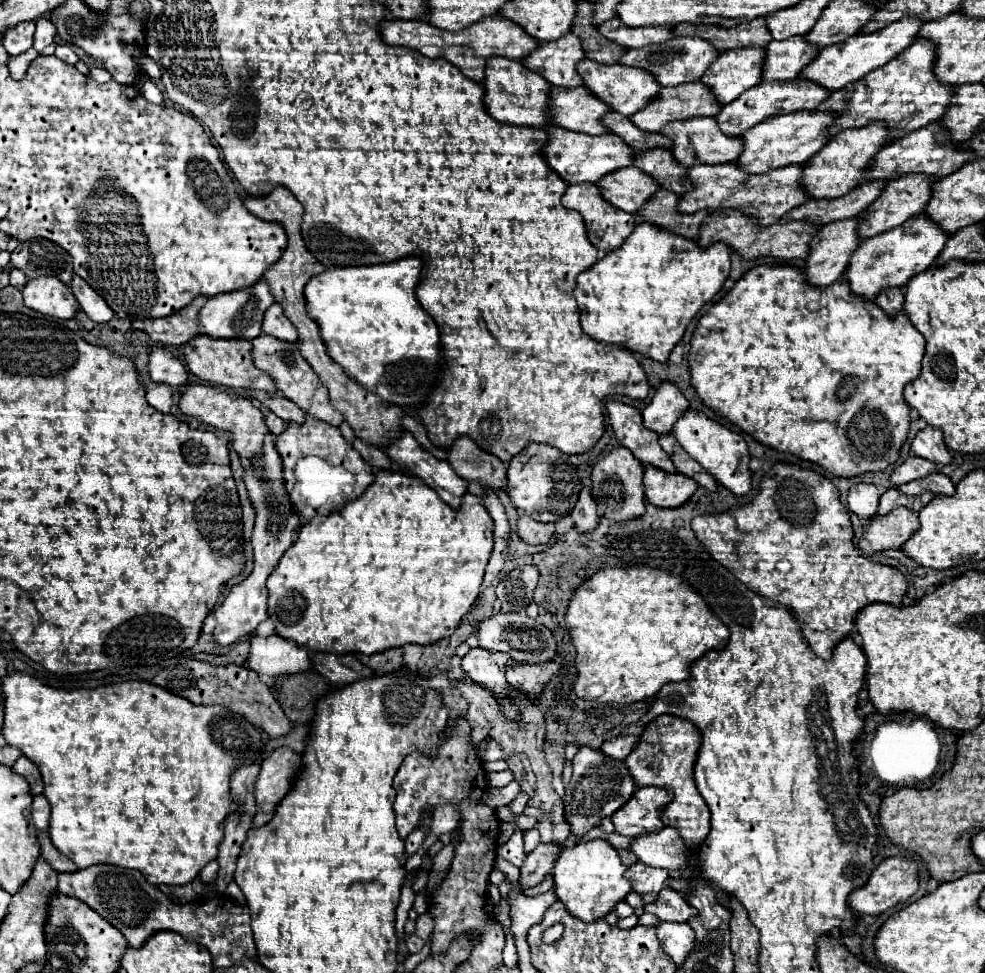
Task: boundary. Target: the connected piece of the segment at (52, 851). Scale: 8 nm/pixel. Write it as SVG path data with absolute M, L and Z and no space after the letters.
M40 832L38 834L38 840L40 840L40 854L42 858L56 870L56 872L72 872L72 870L78 870L76 864L72 864L72 860L68 860L64 854L60 854L54 844L48 840L48 832Z

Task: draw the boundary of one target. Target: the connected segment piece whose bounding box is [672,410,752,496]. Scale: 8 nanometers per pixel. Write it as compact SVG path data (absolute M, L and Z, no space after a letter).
M688 410L674 424L674 432L672 434L678 440L678 444L702 468L706 468L706 472L712 474L716 478L716 482L720 482L724 488L728 488L734 496L746 496L752 490L752 474L750 474L750 468L748 468L750 454L748 454L748 446L746 446L746 442L744 442L744 438L740 434L716 424L706 414L694 412L694 410Z

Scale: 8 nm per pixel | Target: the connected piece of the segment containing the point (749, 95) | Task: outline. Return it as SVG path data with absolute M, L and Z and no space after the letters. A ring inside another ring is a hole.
M786 80L786 82L760 82L758 86L746 90L742 96L738 96L734 102L726 104L720 110L720 116L716 116L716 122L720 124L720 130L728 136L740 136L748 128L754 128L756 124L772 118L772 116L782 116L788 112L800 112L800 110L814 110L822 100L826 100L830 92L826 88L808 84L808 82L798 82L798 80Z

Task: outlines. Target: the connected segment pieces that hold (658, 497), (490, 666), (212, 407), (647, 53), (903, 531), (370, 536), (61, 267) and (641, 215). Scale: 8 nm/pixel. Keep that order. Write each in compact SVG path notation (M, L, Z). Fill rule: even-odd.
M646 466L644 472L646 500L658 508L678 508L698 490L698 484L684 474L668 474L664 470Z
M472 648L464 658L462 658L462 670L466 676L480 684L482 688L490 690L492 696L496 696L496 702L500 706L500 712L504 714L506 720L520 722L520 712L518 706L510 700L510 688L506 682L506 668L508 668L510 656L504 652L486 652L484 648Z
M190 384L184 394L180 396L180 410L188 416L194 416L208 426L214 428L226 428L234 434L234 450L240 454L240 458L260 458L262 454L262 442L268 434L268 426L264 424L264 414L260 408L256 408L248 398L242 396L230 396L226 392L220 392L214 386L202 386L202 384Z
M672 38L664 44L648 44L644 48L630 48L626 54L618 60L618 64L642 68L650 72L660 86L678 86L684 82L696 82L706 72L708 64L712 64L718 58L718 52L702 38Z
M894 508L888 516L876 516L866 524L864 536L860 540L860 550L866 556L884 552L884 550L900 550L902 544L918 530L920 526L918 512L908 508Z
M384 470L376 472L374 484L364 492L364 496L346 504L346 508L340 512L340 518L336 512L336 514L330 514L326 518L320 518L320 520L314 520L314 522L302 526L296 544L292 548L288 548L288 552L282 556L276 570L270 574L270 578L268 578L268 616L274 622L274 632L286 640L292 640L300 648L306 648L310 652L328 652L328 654L360 652L360 654L372 656L372 654L378 654L378 652L384 652L390 648L404 646L404 644L422 644L422 646L434 644L434 642L446 638L448 634L452 634L460 626L464 614L470 610L470 606L478 598L480 584L484 578L484 568L492 554L492 542L494 542L492 530L494 530L494 522L476 496L466 494L462 508L454 510L448 504L444 504L444 500L440 500L440 496L432 488L424 486L424 482L416 476L404 476L400 472L384 472Z
M40 238L20 242L16 252L12 252L10 264L22 270L28 278L38 278L44 274L44 276L58 276L64 284L70 284L74 276L72 256L58 244Z
M660 188L660 192L656 192L656 196L652 196L652 200L648 200L648 204L644 204L644 208L640 208L640 212L636 212L636 222L654 224L676 236L694 240L698 236L698 228L700 228L702 220L708 216L708 212L702 210L696 214L680 214L678 200L680 200L680 196L676 196L674 192L664 192Z

